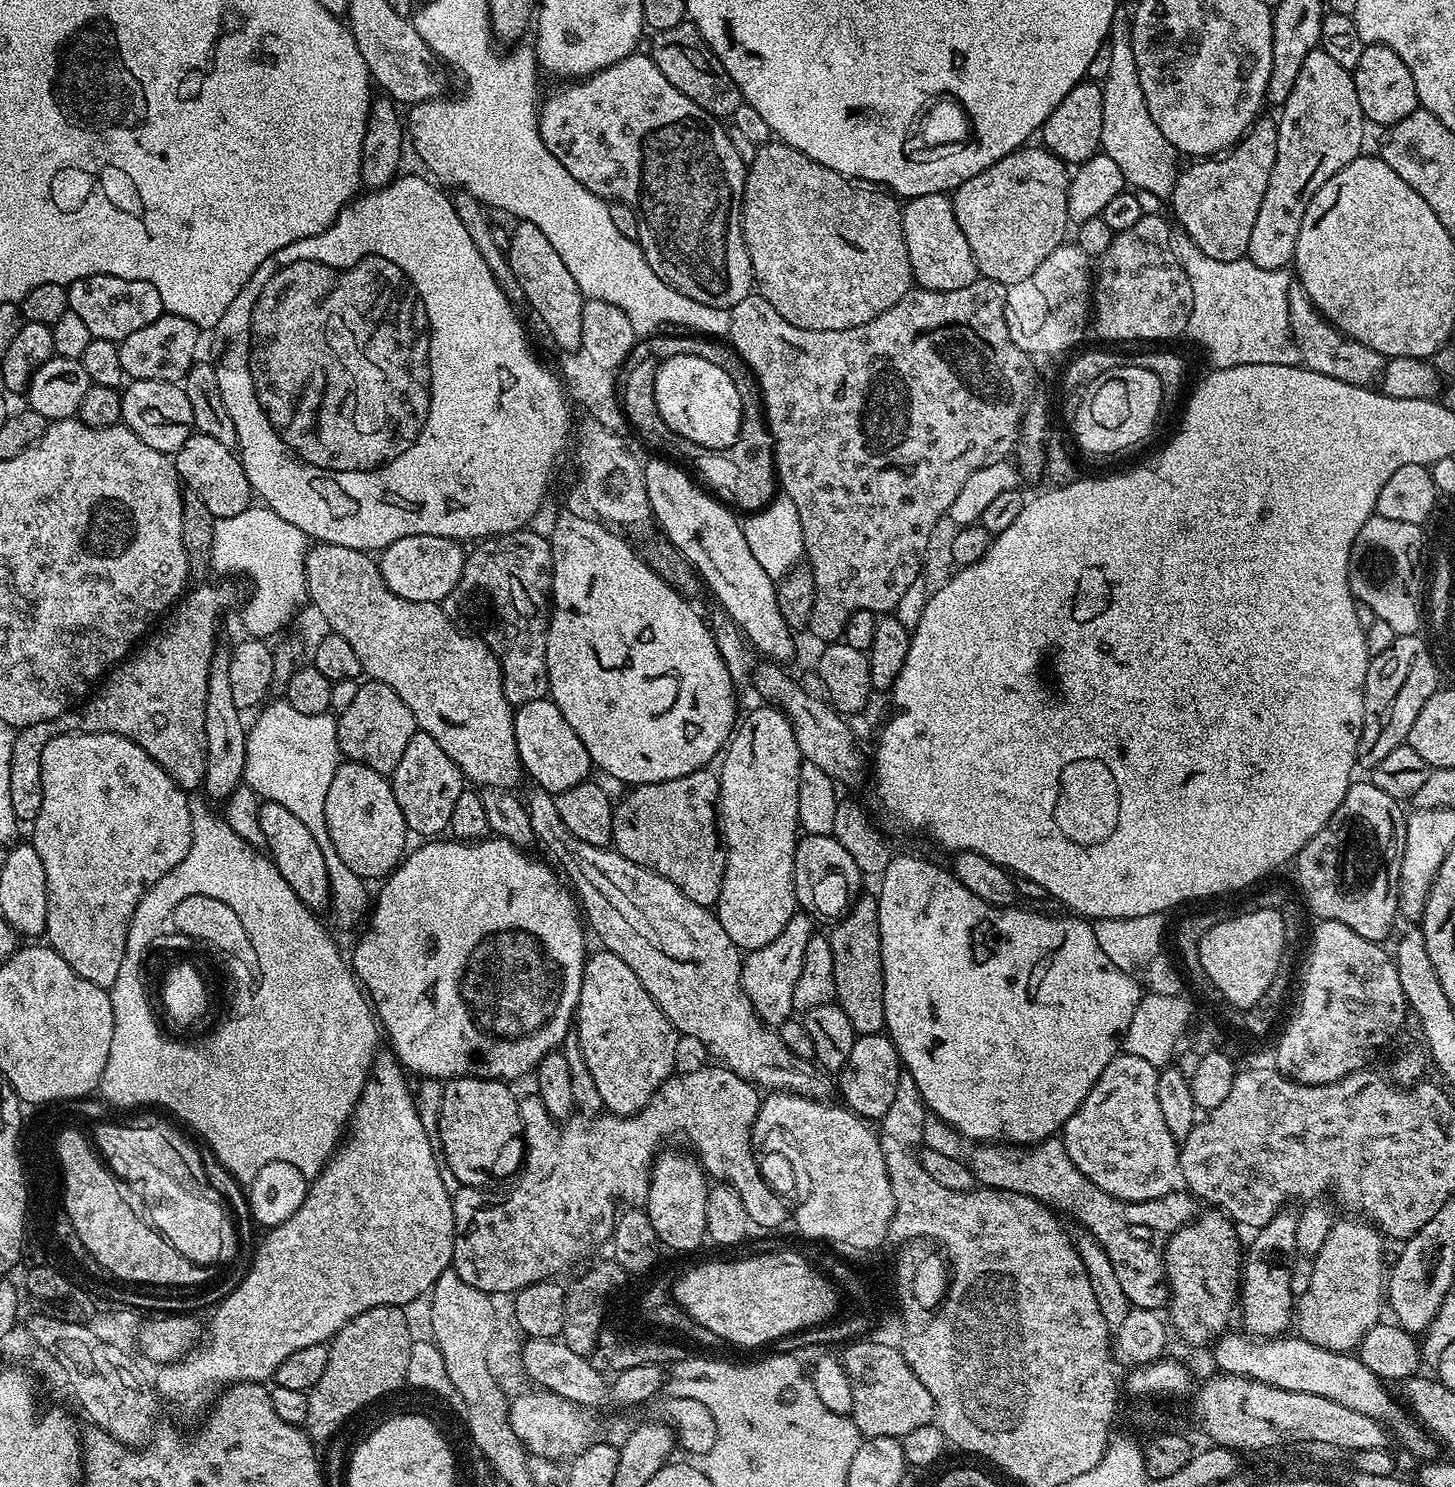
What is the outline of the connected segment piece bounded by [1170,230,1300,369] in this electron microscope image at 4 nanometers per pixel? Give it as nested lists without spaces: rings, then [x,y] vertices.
[[[1183,230],[1173,231],[1170,250],[1174,250],[1174,258],[1178,258],[1186,278],[1190,278],[1192,313],[1187,339],[1204,348],[1213,369],[1247,364],[1286,366],[1299,361],[1300,352],[1292,343],[1288,325],[1290,276],[1285,269],[1262,270],[1262,266],[1254,266],[1247,258],[1233,264],[1218,262],[1202,254]]]

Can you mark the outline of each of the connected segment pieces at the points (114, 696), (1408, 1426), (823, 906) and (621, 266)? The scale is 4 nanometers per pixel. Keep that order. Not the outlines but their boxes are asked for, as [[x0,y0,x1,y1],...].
[[10,582,232,821],[1211,1330,1438,1462],[794,834,862,917],[546,193,730,338]]

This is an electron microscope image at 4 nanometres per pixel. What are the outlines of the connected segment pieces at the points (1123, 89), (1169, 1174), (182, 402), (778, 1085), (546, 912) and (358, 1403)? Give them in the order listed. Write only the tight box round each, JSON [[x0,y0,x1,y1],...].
[[1100,12,1178,198],[1062,1054,1178,1200],[120,380,194,454],[526,787,834,1101],[350,838,586,1082],[303,1304,412,1446]]

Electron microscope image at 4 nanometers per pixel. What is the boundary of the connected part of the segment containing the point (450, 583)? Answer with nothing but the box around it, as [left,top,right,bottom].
[378,536,466,602]

